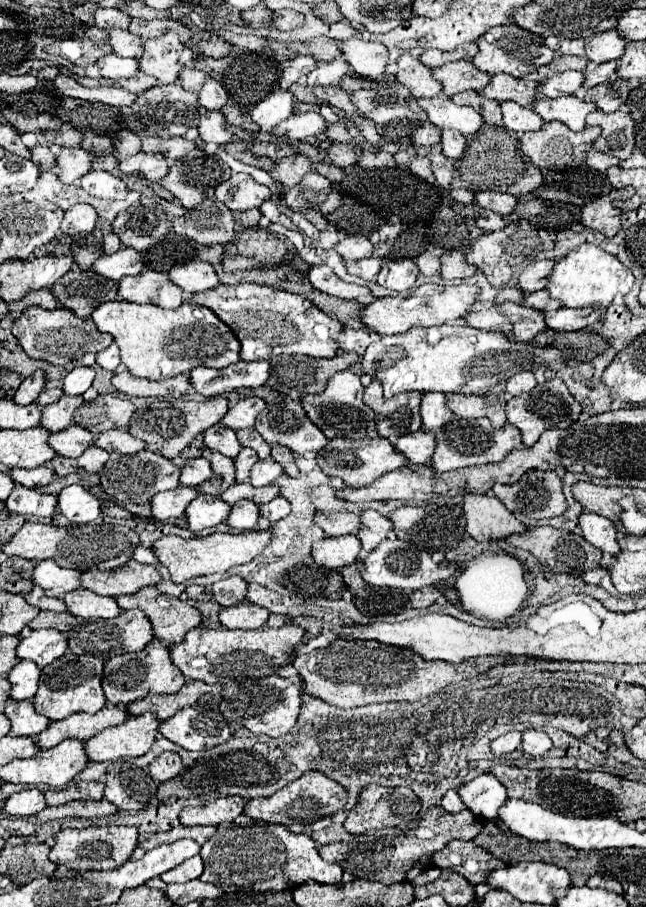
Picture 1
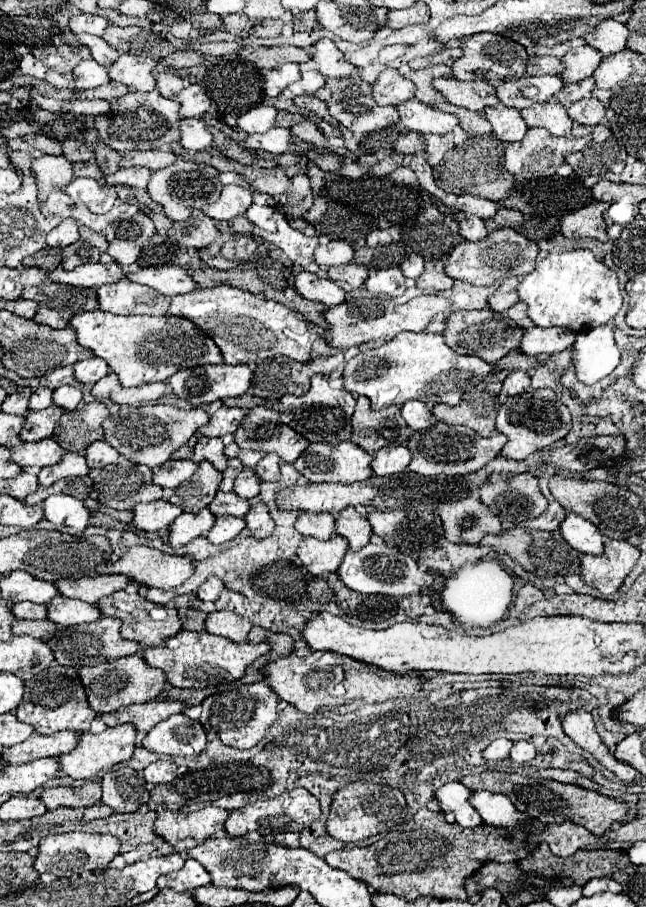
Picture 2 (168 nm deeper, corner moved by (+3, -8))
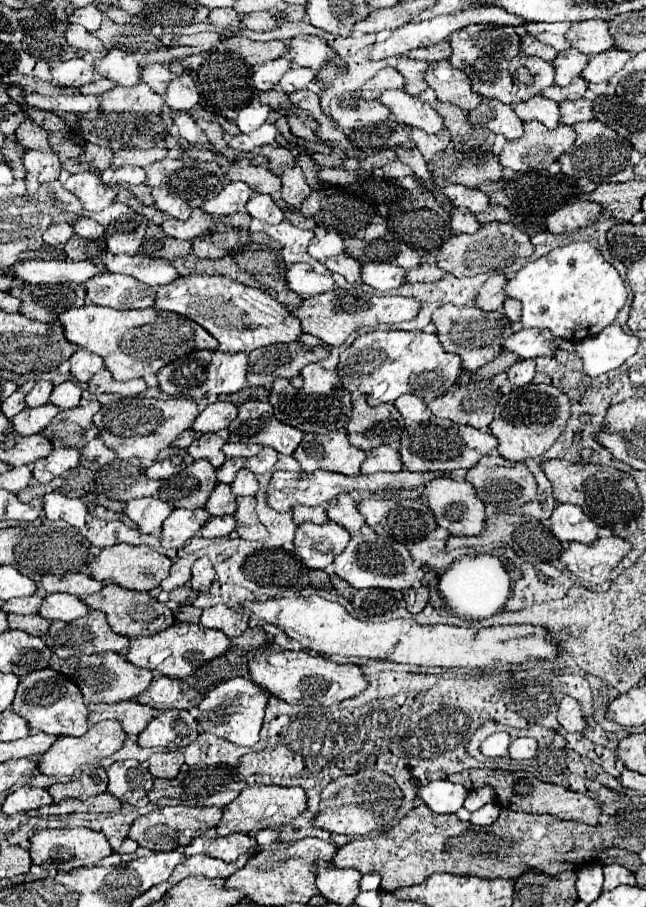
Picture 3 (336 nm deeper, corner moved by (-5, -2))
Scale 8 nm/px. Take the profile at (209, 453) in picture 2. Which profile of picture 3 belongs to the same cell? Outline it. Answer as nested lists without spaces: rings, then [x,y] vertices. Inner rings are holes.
[[[206,432],[202,434],[198,440],[194,440],[190,446],[188,446],[188,454],[198,460],[198,458],[206,458],[210,460],[216,468],[220,468],[224,462],[226,462],[226,454],[222,452],[222,446],[226,444],[224,436],[222,434],[216,434],[216,432]]]

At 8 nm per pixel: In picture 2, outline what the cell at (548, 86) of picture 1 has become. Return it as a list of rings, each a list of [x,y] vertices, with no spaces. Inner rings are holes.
[[[522,76],[498,82],[496,96],[508,108],[528,108],[534,102],[550,100],[562,86],[558,76]]]

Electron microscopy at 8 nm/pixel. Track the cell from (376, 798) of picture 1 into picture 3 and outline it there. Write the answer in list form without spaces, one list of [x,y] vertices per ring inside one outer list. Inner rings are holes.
[[[360,770],[350,776],[340,776],[332,780],[322,790],[322,802],[320,802],[320,814],[314,818],[314,826],[344,834],[344,836],[364,836],[372,830],[386,830],[386,826],[394,824],[396,812],[402,806],[402,790],[398,782],[392,780],[392,776],[378,772],[378,770]]]

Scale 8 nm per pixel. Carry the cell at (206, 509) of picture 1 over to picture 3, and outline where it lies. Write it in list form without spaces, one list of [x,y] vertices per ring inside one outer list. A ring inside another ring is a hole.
[[[176,508],[162,524],[162,546],[166,550],[182,546],[188,538],[196,536],[210,518],[212,516],[204,508],[202,510]]]

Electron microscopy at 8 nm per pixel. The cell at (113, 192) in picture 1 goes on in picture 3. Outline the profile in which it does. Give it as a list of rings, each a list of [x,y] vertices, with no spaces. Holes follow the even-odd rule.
[[[80,172],[72,174],[66,182],[64,188],[74,192],[86,210],[104,210],[116,200],[116,194],[120,186],[106,186],[96,172]]]

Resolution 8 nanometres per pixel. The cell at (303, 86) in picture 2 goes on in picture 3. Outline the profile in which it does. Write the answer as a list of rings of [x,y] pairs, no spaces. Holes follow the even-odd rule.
[[[292,68],[292,70],[288,70],[288,72],[282,76],[278,88],[290,94],[290,92],[294,92],[294,90],[306,88],[306,86],[312,84],[314,80],[316,80],[316,72],[314,72],[314,70],[310,70],[310,68]]]

